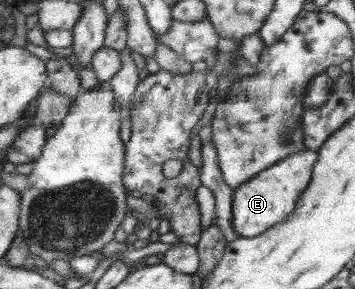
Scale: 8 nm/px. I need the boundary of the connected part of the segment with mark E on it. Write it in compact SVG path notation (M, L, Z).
M314 150L300 151L282 159L281 162L274 163L266 170L261 170L260 174L234 188L232 194L234 231L241 237L256 237L289 217L289 214L297 209L297 202L313 179L313 167L317 165L318 157Z

